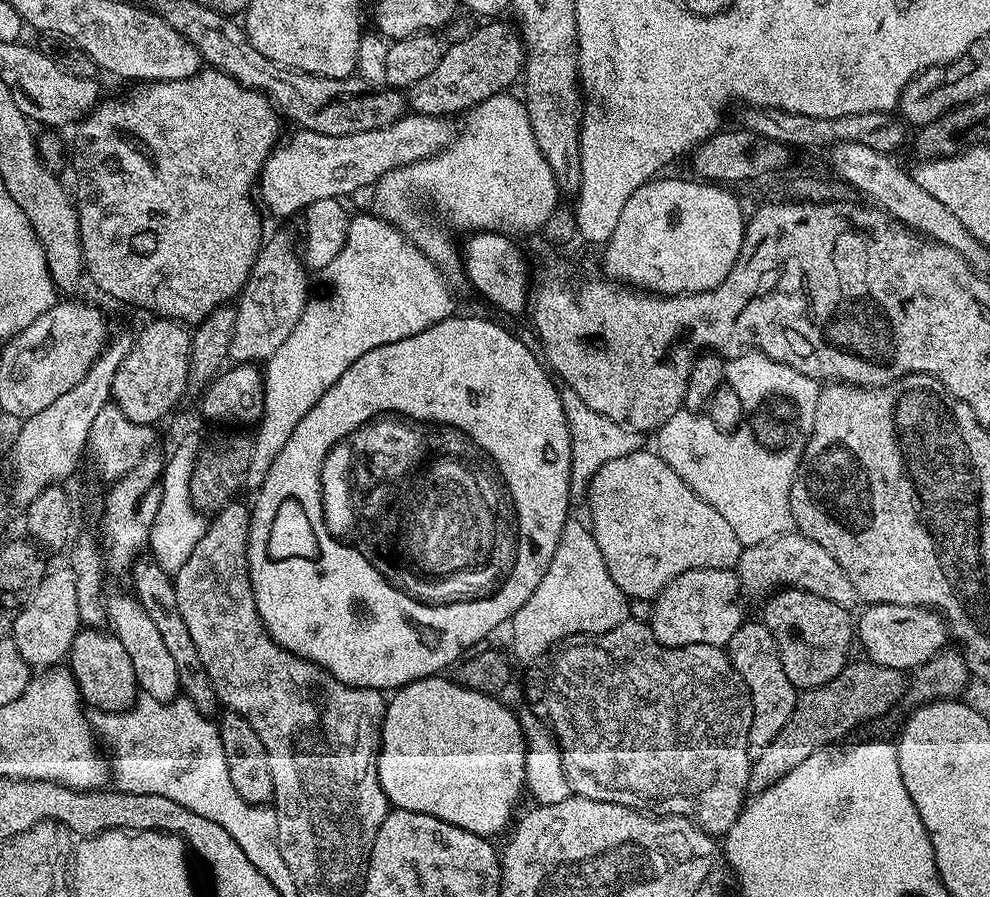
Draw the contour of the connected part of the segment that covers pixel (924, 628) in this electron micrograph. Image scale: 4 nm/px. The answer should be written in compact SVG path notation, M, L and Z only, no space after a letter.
M869 604L863 610L854 632L859 647L861 644L868 655L865 657L878 666L890 666L899 672L915 670L937 655L947 645L944 643L949 643L950 629L944 617L930 608Z

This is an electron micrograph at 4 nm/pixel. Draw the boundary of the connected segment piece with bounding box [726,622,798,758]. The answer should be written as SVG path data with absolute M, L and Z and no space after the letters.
M745 622L734 630L734 638L726 645L726 651L734 670L742 678L752 696L752 721L750 722L750 738L748 739L748 755L755 758L778 738L778 730L790 722L790 714L794 714L798 690L786 678L786 670L782 670L782 658L778 654L778 642L774 642L774 634L763 622Z

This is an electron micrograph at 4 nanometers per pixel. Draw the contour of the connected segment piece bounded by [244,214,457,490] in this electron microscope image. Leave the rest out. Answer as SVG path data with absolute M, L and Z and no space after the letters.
M379 214L371 215L353 215L349 219L346 242L342 250L338 250L338 258L334 258L330 266L319 269L320 289L317 292L315 289L308 305L302 310L298 326L290 330L290 338L278 346L274 357L277 372L264 381L264 414L255 429L252 457L244 476L244 484L252 490L259 489L270 466L274 466L274 458L278 458L282 446L286 446L294 434L294 426L306 418L318 398L322 398L322 394L326 394L326 390L330 390L330 386L334 386L334 382L338 382L338 378L342 378L342 374L346 374L346 370L354 366L362 354L370 354L370 350L383 344L422 334L422 330L442 322L457 311L452 292L444 281L447 280L445 273L437 268L434 261L426 258L419 246L396 225L389 224Z

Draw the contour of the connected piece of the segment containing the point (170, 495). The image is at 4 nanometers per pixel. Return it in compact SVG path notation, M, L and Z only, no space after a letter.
M189 439L175 445L171 456L164 463L163 474L160 477L159 510L155 514L154 524L151 526L151 538L148 539L148 548L151 559L158 562L162 570L174 576L182 568L183 563L190 558L191 551L205 534L208 525L207 517L197 508L193 507L190 484L194 470L198 448Z

